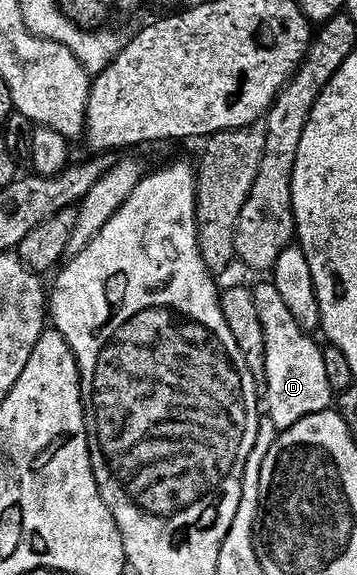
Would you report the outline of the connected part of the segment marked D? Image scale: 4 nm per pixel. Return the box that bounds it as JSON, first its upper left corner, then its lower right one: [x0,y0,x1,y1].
[254,280,334,431]

